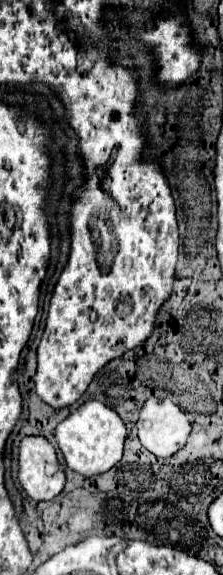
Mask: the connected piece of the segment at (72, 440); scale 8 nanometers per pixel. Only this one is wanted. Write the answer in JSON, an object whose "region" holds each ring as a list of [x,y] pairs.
{"region":[[[89,400],[81,404],[55,428],[55,440],[59,444],[67,468],[75,470],[81,476],[95,476],[113,468],[123,456],[125,436],[125,424],[119,418],[119,414],[99,400]]]}

